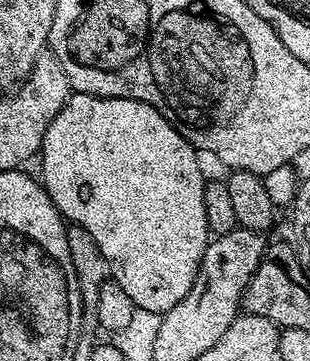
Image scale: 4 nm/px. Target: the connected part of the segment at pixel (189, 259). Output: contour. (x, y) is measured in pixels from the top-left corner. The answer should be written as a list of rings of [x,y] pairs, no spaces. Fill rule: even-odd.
[[[71,94],[64,109],[60,109],[60,113],[56,113],[52,125],[48,125],[48,129],[44,133],[40,152],[40,160],[42,159],[40,182],[42,186],[45,187],[48,197],[52,197],[56,209],[67,224],[83,226],[84,229],[88,229],[88,232],[92,233],[93,240],[100,247],[100,253],[107,259],[109,274],[112,276],[113,282],[118,283],[120,289],[124,289],[124,293],[128,293],[128,297],[132,297],[137,309],[148,309],[159,313],[172,310],[176,304],[184,301],[188,289],[192,289],[194,278],[198,276],[198,266],[204,257],[208,242],[208,228],[204,213],[206,183],[204,178],[202,179],[202,167],[198,164],[198,158],[200,155],[196,148],[159,111],[152,109],[152,105],[141,103],[135,99],[102,99],[99,95]]]

